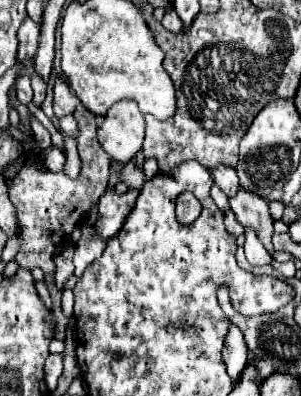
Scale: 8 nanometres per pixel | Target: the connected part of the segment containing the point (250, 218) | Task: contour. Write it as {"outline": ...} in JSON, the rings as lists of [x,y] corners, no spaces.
{"outline":[[[240,188],[236,196],[230,198],[230,208],[242,226],[252,226],[256,230],[260,242],[273,254],[272,218],[266,200],[260,198],[258,194],[250,194],[250,190]]]}

